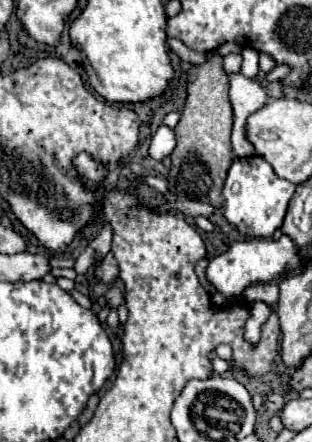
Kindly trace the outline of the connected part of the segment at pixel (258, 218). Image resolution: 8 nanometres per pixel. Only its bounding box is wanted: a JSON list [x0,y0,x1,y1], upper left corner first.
[224,155,294,237]

